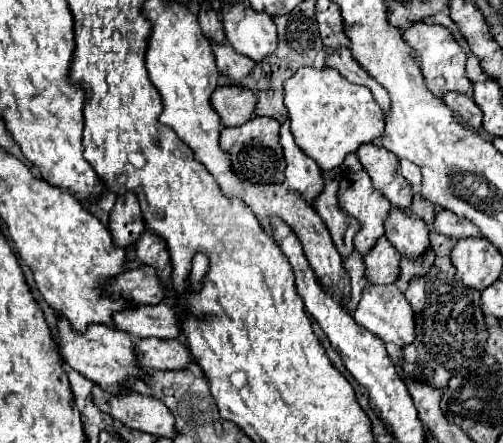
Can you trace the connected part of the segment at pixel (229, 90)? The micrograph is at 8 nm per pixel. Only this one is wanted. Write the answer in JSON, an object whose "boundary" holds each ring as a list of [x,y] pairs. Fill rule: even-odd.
{"boundary":[[[236,85],[216,87],[212,95],[212,107],[220,115],[224,127],[236,127],[252,117],[256,107],[256,93],[248,87]]]}

